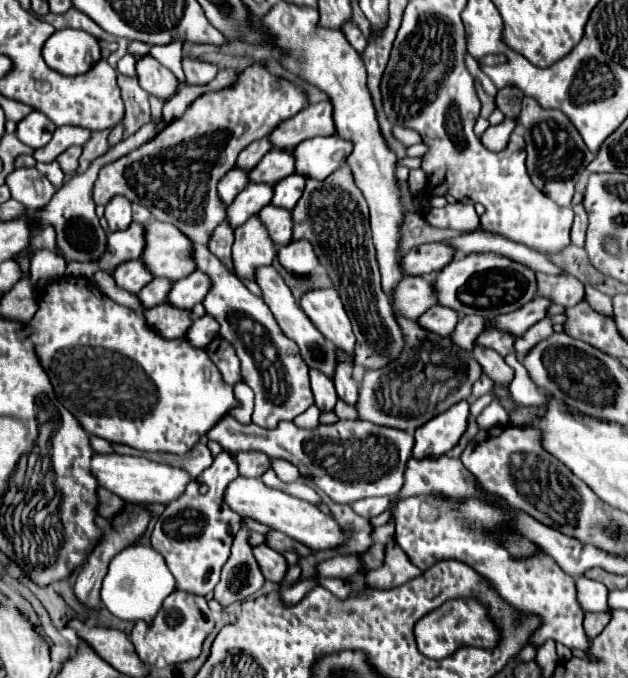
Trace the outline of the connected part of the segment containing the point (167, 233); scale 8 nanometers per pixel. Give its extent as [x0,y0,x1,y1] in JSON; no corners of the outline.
[142,221,196,281]

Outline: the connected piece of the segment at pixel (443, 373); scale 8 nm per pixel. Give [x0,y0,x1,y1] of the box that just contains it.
[358,311,484,433]

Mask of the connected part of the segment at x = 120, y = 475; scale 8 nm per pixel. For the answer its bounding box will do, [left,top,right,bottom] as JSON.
[92,453,194,503]

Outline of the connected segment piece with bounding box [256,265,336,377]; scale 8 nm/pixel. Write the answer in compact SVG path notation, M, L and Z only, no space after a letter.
M268 265L266 269L258 269L258 281L256 283L262 289L262 297L264 297L266 305L270 307L270 311L274 313L274 317L276 317L278 325L282 327L282 331L292 341L296 341L296 345L300 347L300 355L306 361L306 365L308 367L316 367L322 373L326 373L328 377L332 377L334 369L336 369L336 351L334 351L334 345L314 327L314 323L308 319L308 315L300 309L300 305L296 303L296 299L292 297L290 289L288 289L288 285L280 277L280 273L272 265Z

